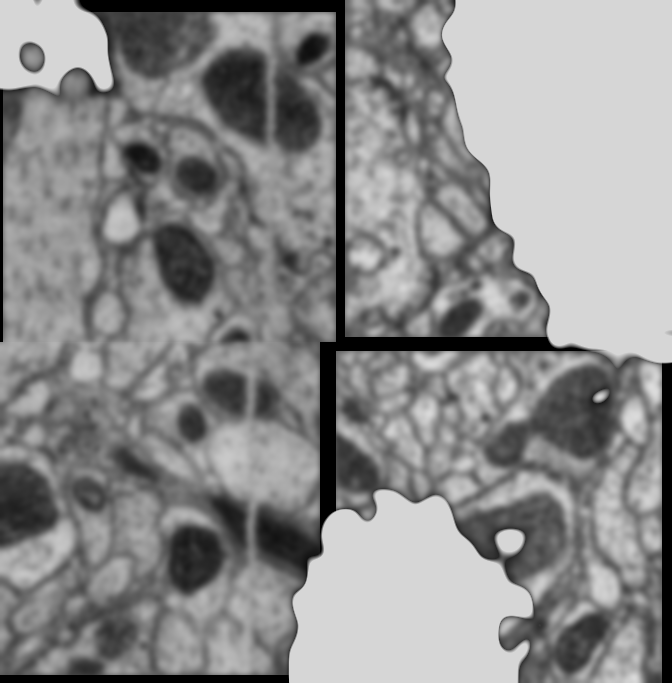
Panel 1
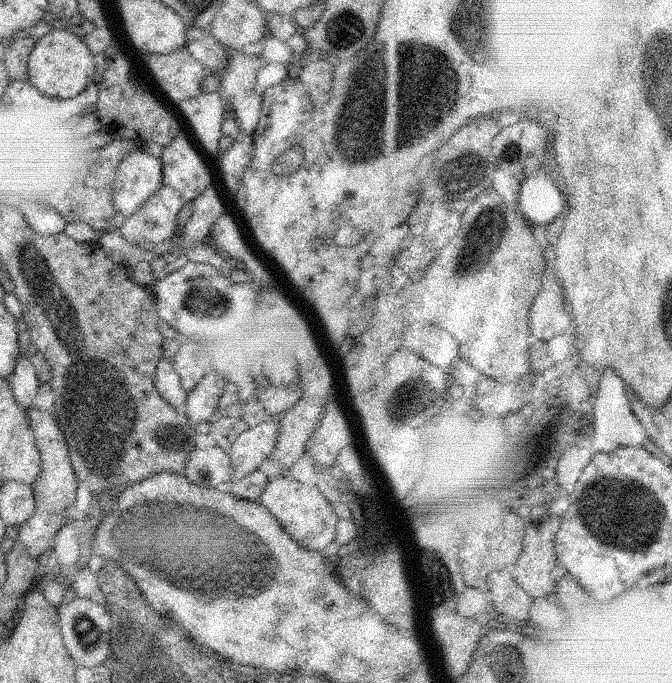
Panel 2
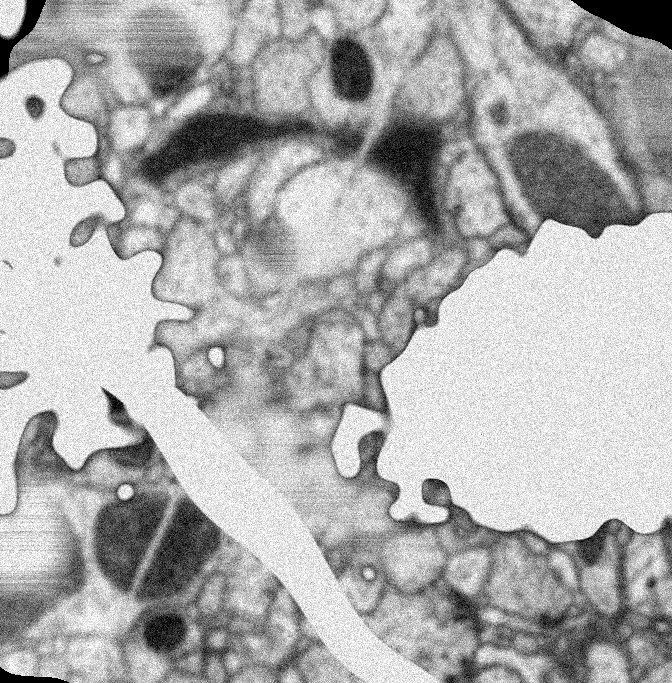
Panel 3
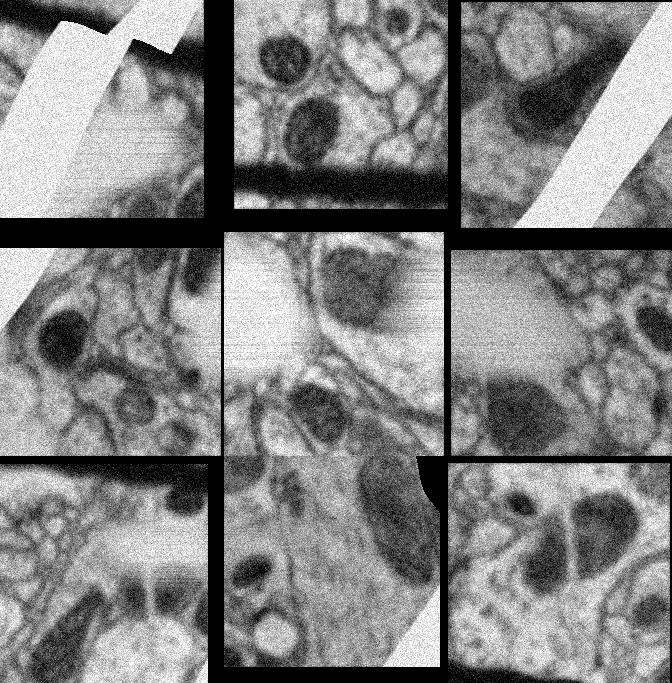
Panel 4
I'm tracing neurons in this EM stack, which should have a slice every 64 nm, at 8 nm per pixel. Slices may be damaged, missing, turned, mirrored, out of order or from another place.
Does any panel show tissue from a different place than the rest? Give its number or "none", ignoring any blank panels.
none

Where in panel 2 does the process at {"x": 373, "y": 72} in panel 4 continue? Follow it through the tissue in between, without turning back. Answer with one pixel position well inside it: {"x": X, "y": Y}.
{"x": 151, "y": 28}

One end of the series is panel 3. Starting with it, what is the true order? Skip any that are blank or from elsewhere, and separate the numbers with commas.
3, 2, 1, 4

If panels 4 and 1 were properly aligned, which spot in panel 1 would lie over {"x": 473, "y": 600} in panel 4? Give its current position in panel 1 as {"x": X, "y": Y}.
{"x": 377, "y": 116}

